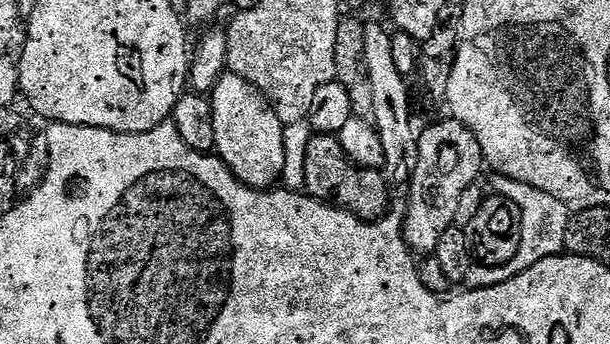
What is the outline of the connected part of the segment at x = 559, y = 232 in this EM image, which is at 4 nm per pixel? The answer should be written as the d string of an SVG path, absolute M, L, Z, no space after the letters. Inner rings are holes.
M499 176L494 180L496 188L499 189L496 191L502 197L513 200L513 204L517 204L517 208L521 212L521 244L517 248L517 256L513 256L513 260L509 260L504 266L472 265L466 280L466 285L472 290L482 290L485 286L496 286L502 282L508 282L510 278L515 278L521 272L533 268L533 264L537 264L541 260L562 255L565 228L569 228L569 220L572 216L572 211L567 203L557 200L557 196L549 196L549 192L541 192L529 184L512 178Z

